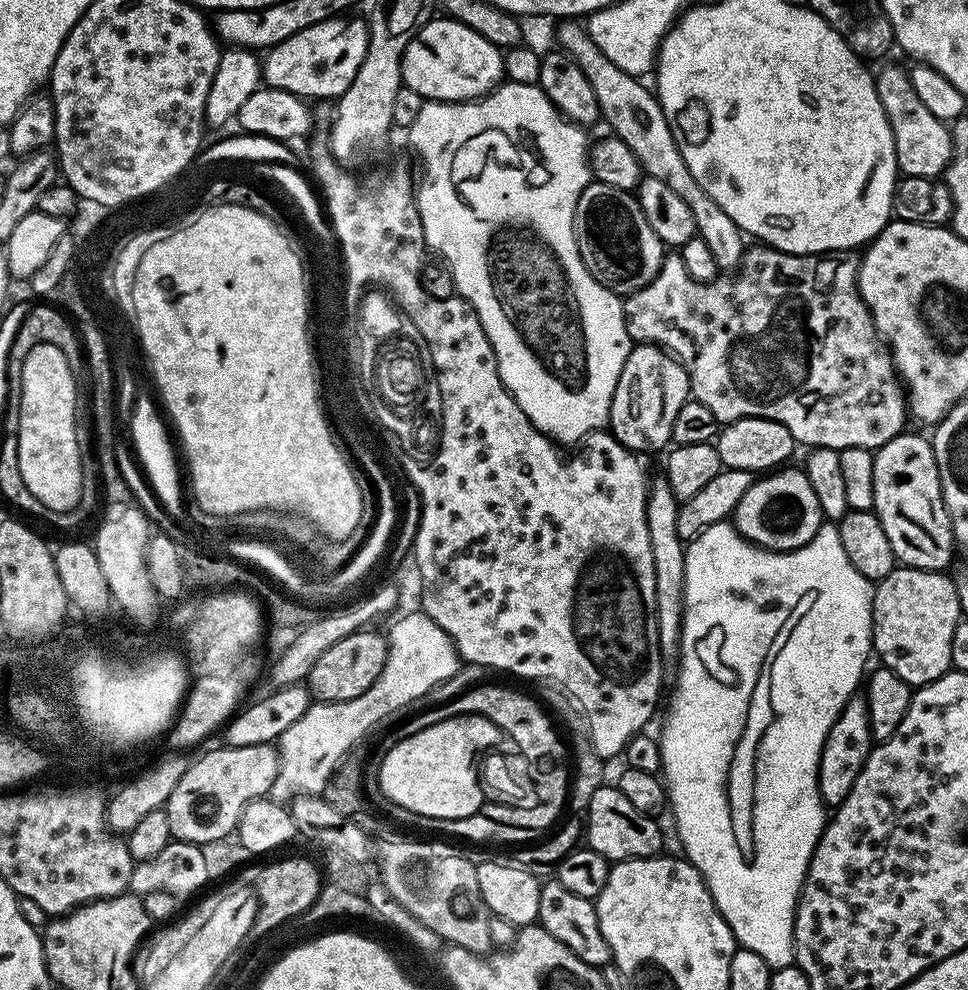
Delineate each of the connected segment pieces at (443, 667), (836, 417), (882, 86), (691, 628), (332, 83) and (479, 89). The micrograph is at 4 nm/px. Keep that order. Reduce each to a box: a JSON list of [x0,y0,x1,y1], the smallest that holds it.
[[270,610,462,802],[623,247,910,450],[875,64,952,178],[658,520,874,970],[262,16,368,102],[400,18,505,104]]

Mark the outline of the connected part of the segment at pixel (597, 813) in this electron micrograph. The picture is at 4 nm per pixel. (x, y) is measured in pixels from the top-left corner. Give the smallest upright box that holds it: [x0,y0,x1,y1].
[586,786,664,860]

